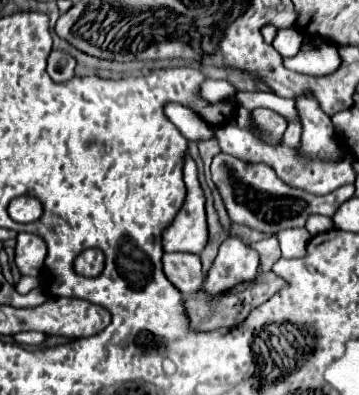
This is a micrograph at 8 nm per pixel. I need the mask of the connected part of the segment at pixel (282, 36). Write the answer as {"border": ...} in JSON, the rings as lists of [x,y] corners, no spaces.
{"border":[[[288,27],[288,29],[280,29],[278,33],[276,33],[276,39],[274,39],[274,49],[280,53],[282,57],[293,57],[298,51],[300,51],[300,47],[302,47],[302,35],[298,33],[298,29],[294,29],[294,27]]]}

